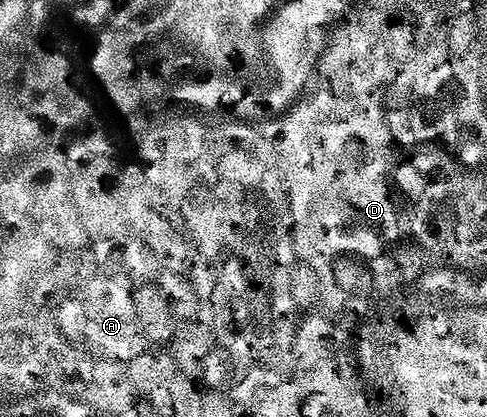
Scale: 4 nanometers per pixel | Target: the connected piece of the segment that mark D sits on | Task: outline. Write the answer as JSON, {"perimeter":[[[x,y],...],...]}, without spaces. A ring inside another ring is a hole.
{"perimeter":[[[321,93],[322,95],[310,95],[298,99],[296,103],[285,114],[281,116],[282,132],[276,135],[276,146],[278,149],[278,167],[282,171],[282,180],[286,186],[286,196],[290,202],[290,221],[294,233],[294,254],[297,262],[308,263],[311,265],[333,264],[335,260],[343,257],[357,257],[362,261],[369,261],[390,250],[399,242],[398,239],[408,231],[410,222],[410,213],[414,210],[414,203],[424,193],[428,179],[422,175],[416,168],[410,166],[409,162],[400,160],[400,151],[394,142],[392,133],[386,124],[386,113],[381,102],[377,103],[374,97],[359,97],[353,99],[347,95],[332,95]]]}

